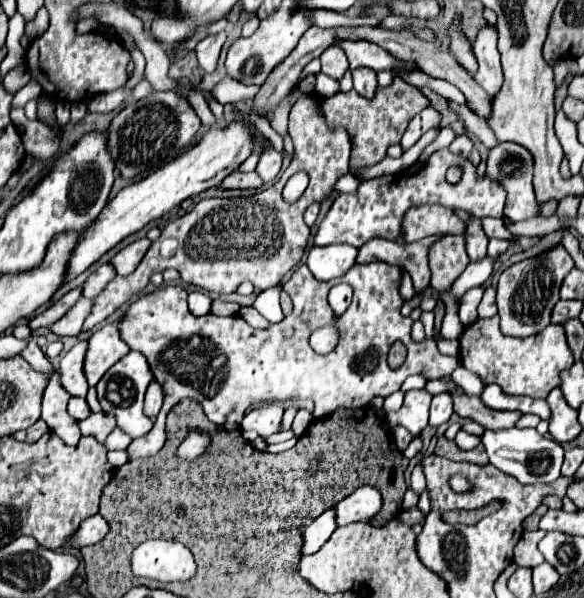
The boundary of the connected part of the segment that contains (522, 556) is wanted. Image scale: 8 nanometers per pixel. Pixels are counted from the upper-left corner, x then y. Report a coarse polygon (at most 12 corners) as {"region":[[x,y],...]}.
{"region":[[544,531],[524,533],[514,547],[518,567],[544,563],[538,541]]}

